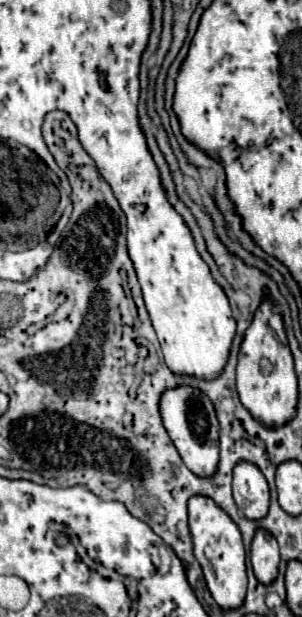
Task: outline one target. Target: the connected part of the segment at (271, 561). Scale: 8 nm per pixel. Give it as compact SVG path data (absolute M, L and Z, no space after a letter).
M264 529L256 531L256 537L252 541L250 561L254 575L262 585L270 585L278 577L278 565L280 565L278 543L276 539L272 539L272 535L268 535L268 531Z

